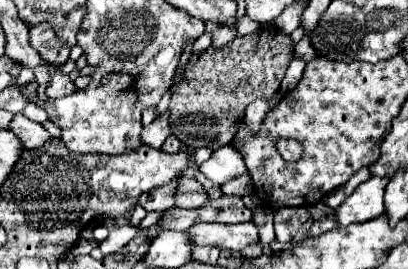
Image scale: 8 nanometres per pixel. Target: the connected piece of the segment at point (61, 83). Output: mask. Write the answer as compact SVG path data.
M46 64L46 66L50 70L50 74L52 74L52 82L46 88L46 96L48 98L60 98L60 96L72 94L74 92L74 82L68 76L60 74L54 66L50 66L50 64Z

